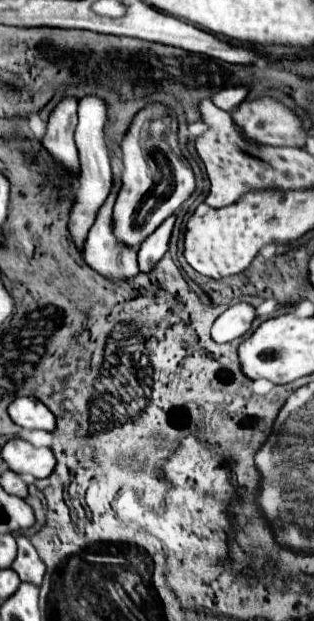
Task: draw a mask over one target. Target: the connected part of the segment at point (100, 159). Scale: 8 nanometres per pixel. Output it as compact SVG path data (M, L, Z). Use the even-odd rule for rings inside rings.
M99 97L81 99L79 123L75 129L75 143L81 157L81 175L79 175L79 185L75 191L75 201L73 201L73 207L69 213L69 225L67 225L73 245L81 251L83 251L87 233L99 213L99 205L103 205L103 201L107 199L107 193L111 191L111 181L113 181L113 173L109 167L109 153L107 153L107 145L103 137L103 125L105 125L105 103Z

